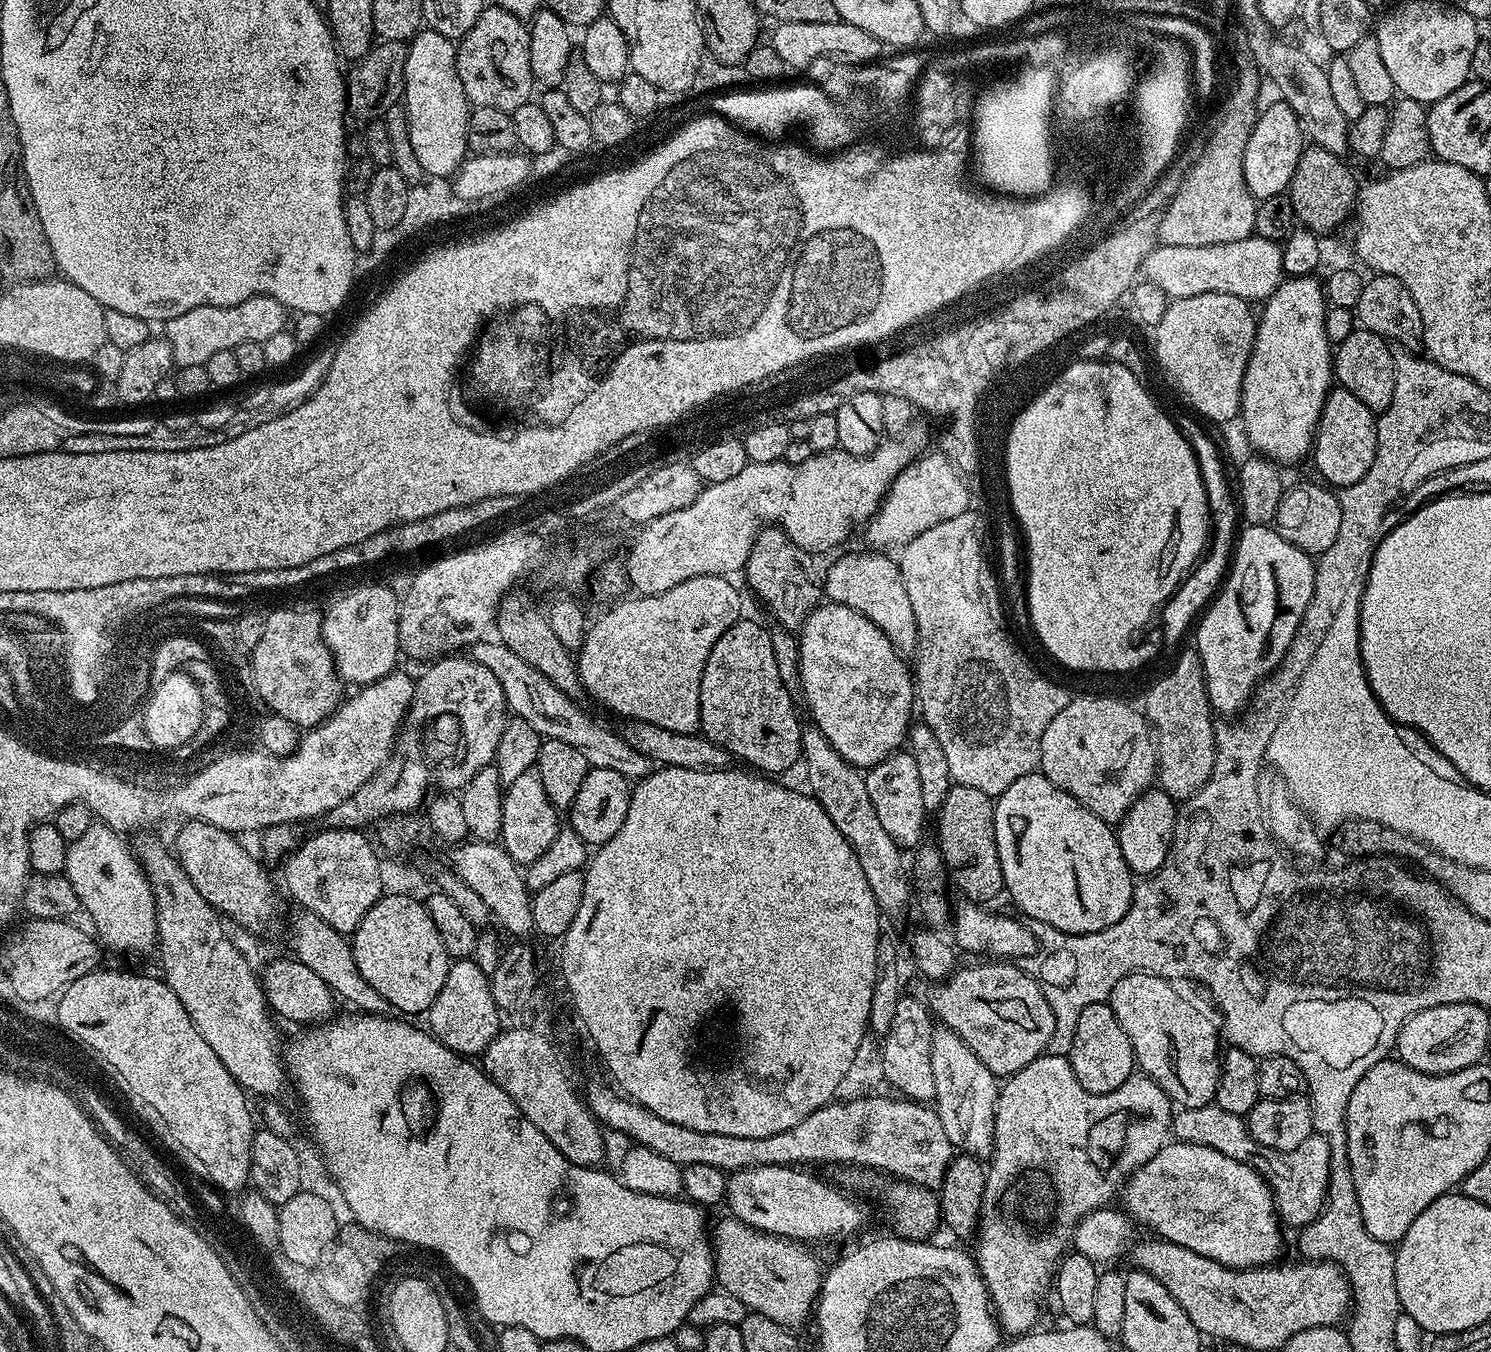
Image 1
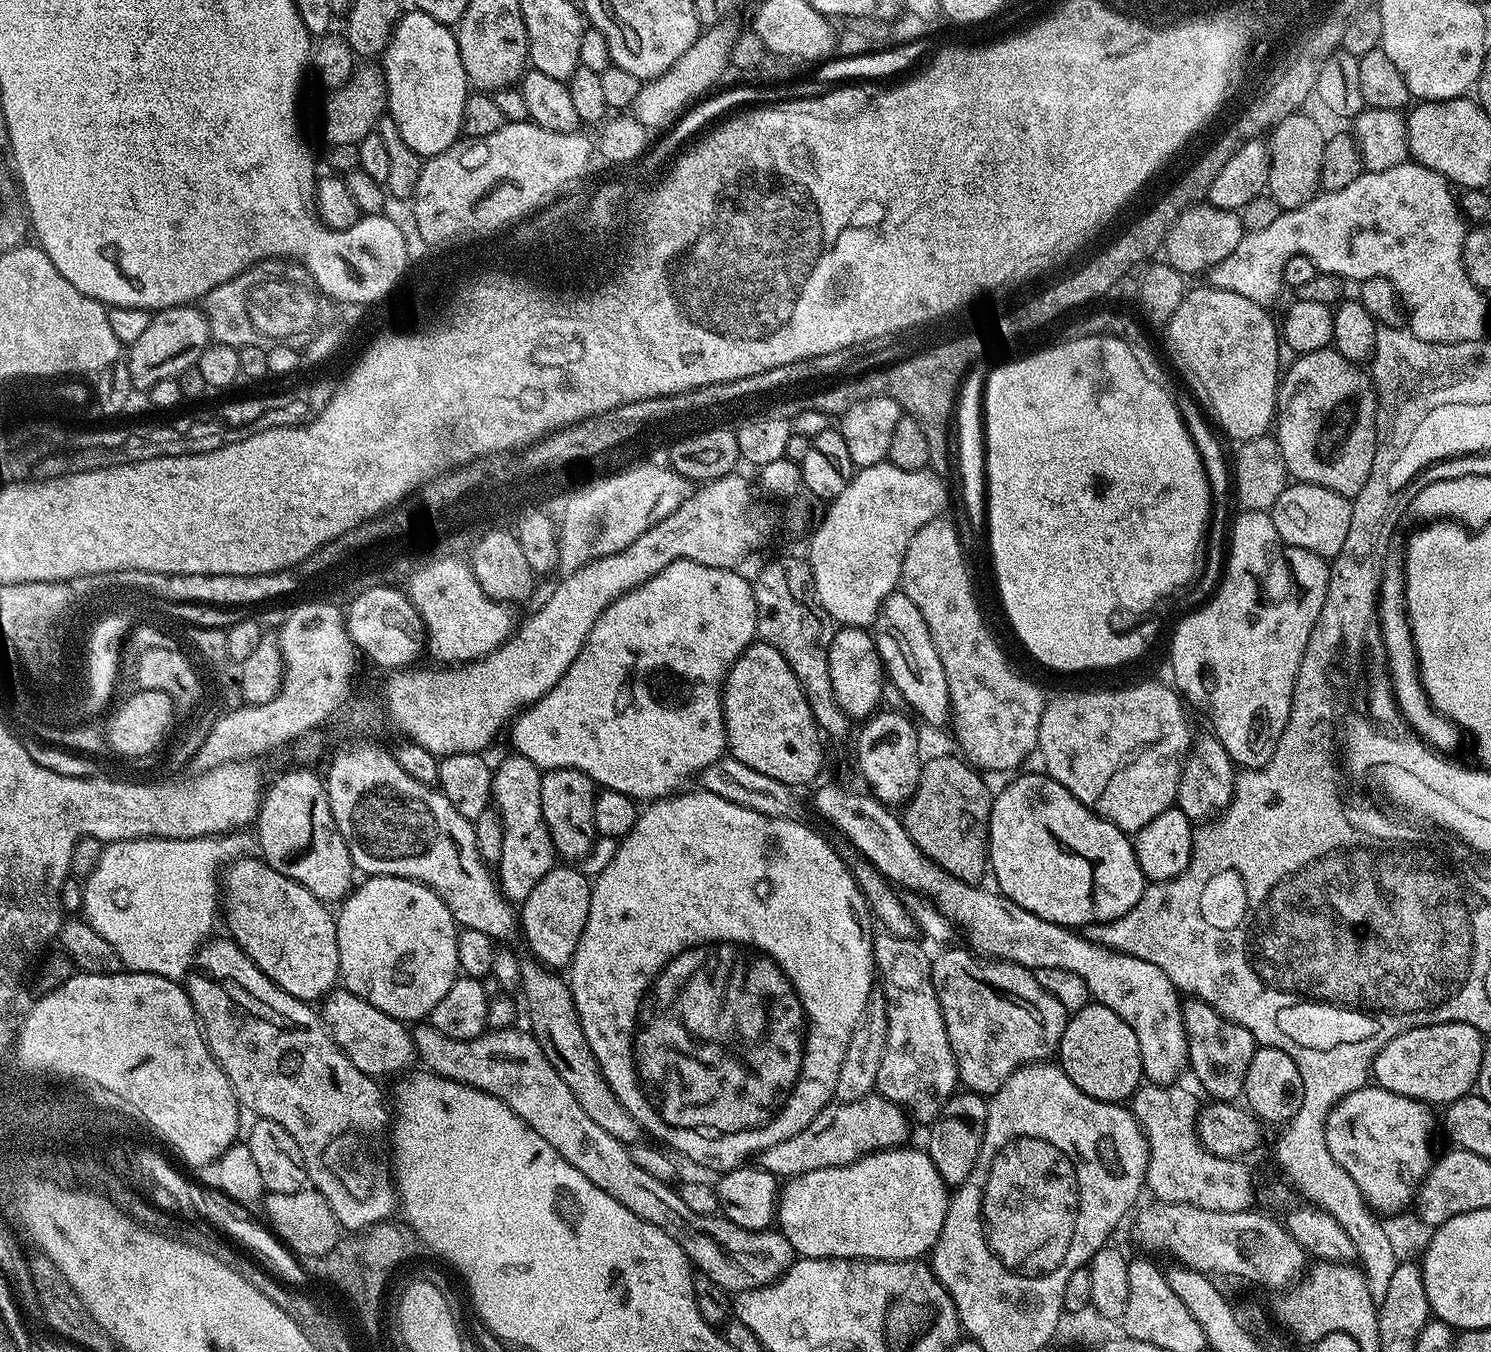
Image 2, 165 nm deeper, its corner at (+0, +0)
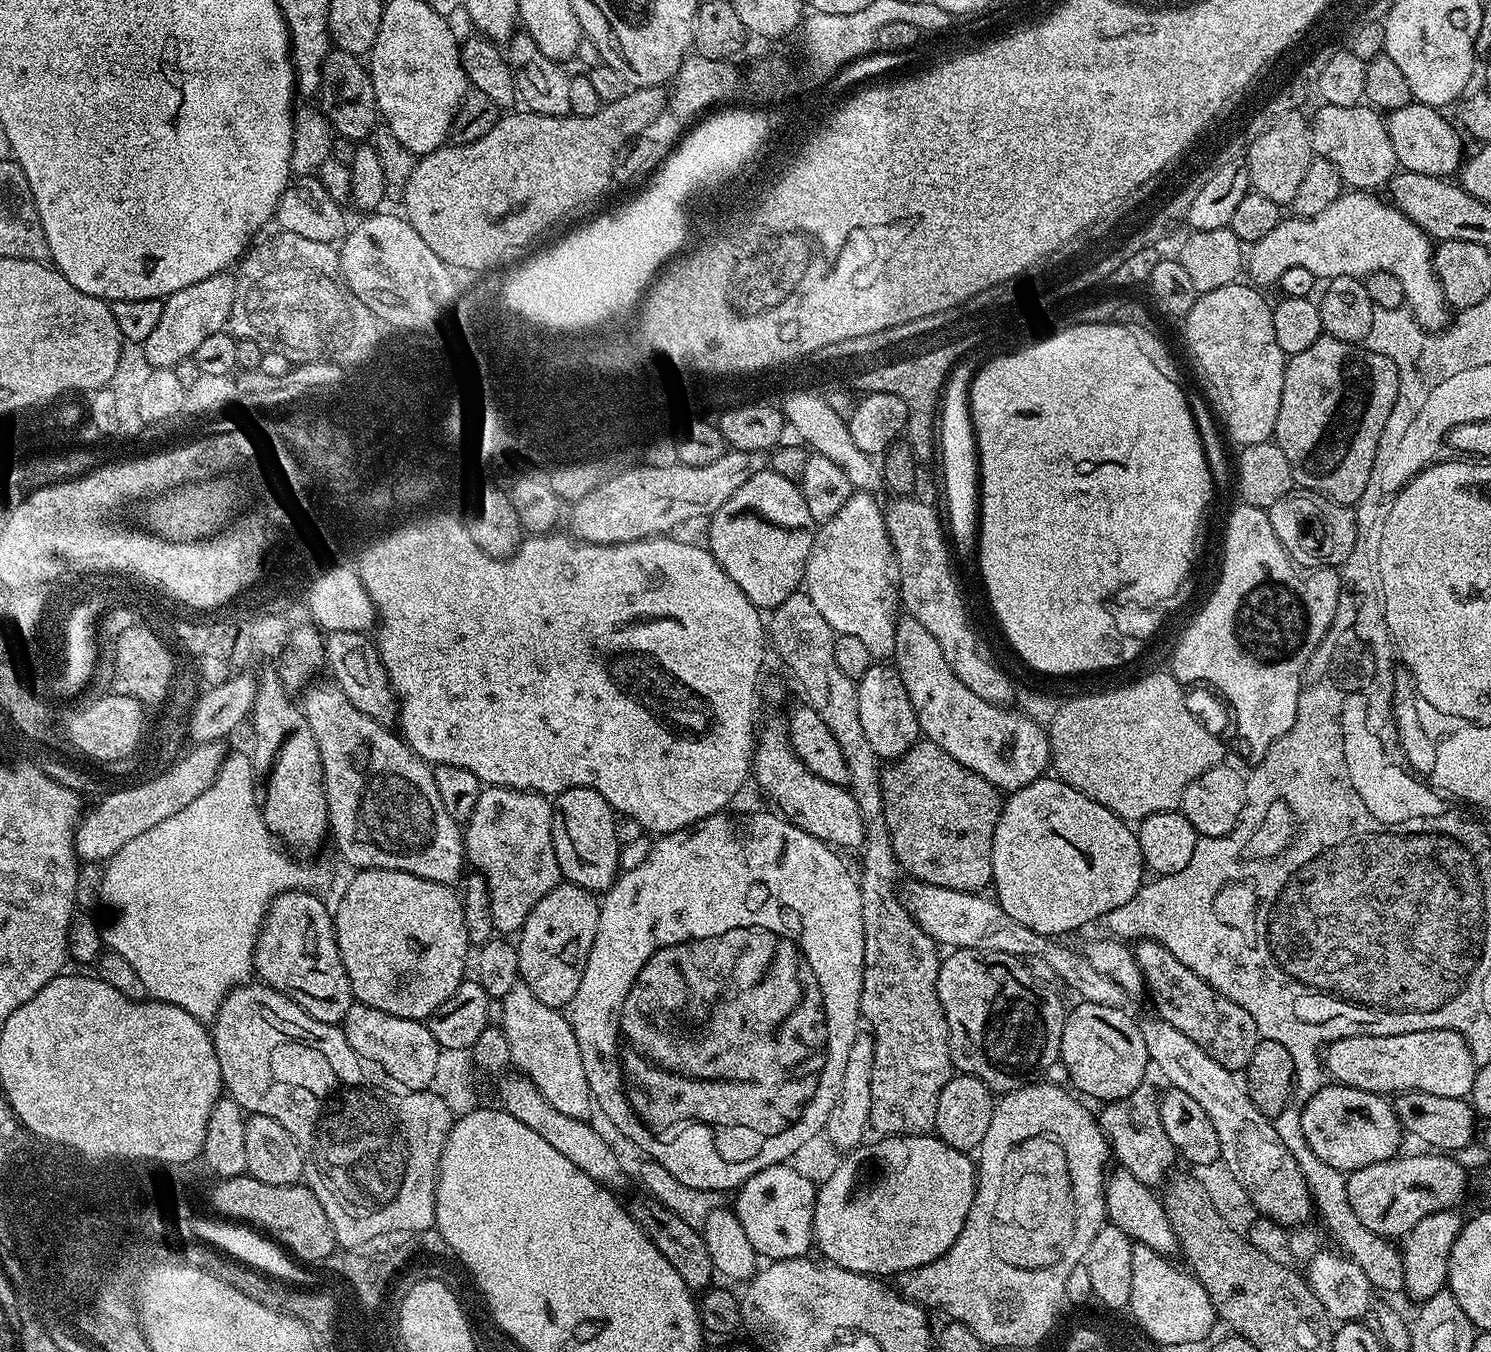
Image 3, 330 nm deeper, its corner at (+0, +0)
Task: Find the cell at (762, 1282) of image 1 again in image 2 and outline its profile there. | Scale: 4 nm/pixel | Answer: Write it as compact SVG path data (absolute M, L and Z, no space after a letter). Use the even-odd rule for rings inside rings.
M420 1022L411 1029L410 1033L415 1059L421 1060L424 1063L421 1065L427 1071L438 1074L442 1078L450 1078L454 1082L462 1082L466 1086L477 1088L506 1102L506 1106L510 1106L510 1110L514 1110L514 1114L518 1114L518 1118L522 1118L522 1122L526 1122L530 1130L542 1134L542 1138L546 1138L546 1142L550 1142L550 1146L554 1146L554 1150L558 1150L558 1154L562 1154L562 1158L566 1158L566 1162L570 1162L574 1170L586 1174L586 1178L590 1178L590 1182L594 1182L598 1190L606 1190L606 1194L610 1194L614 1202L622 1202L622 1206L626 1206L630 1214L638 1214L638 1218L658 1226L658 1230L666 1230L666 1234L670 1234L670 1238L674 1238L674 1242L682 1246L684 1253L698 1269L699 1275L710 1278L710 1282L722 1286L725 1292L735 1294L742 1290L775 1284L788 1271L788 1267L794 1263L794 1253L783 1232L746 1230L723 1214L707 1216L690 1210L690 1206L686 1206L683 1195L677 1189L675 1192L671 1188L673 1187L671 1183L654 1178L653 1175L642 1170L634 1163L625 1144L618 1142L618 1138L610 1138L610 1134L606 1134L602 1126L597 1126L586 1115L586 1110L578 1106L574 1094L570 1094L570 1086L562 1082L562 1074L558 1074L558 1070L550 1066L546 1054L542 1054L542 1046L538 1046L531 1031L519 1032L518 1029L519 1027L513 1026L485 1030L478 1038L463 1040L446 1038L446 1034L442 1034L442 1030L438 1030L430 1022Z

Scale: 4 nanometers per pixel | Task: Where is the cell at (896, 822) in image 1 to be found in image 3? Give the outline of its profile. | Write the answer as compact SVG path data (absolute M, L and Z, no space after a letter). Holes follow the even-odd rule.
M874 662L868 667L856 680L856 693L862 734L866 734L866 742L870 742L870 750L874 750L874 754L880 757L881 761L896 760L921 739L920 723L914 714L910 694L906 694L906 686L902 686L900 673L891 663Z

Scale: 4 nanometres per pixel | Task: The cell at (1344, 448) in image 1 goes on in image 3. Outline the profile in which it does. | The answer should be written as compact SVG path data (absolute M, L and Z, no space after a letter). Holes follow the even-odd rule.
M1327 334L1318 338L1314 346L1302 350L1302 354L1287 357L1284 366L1284 381L1282 382L1282 402L1278 406L1278 422L1274 433L1274 443L1286 454L1286 462L1290 462L1292 479L1299 487L1309 488L1312 492L1330 498L1336 504L1355 506L1362 497L1362 490L1366 489L1366 482L1370 482L1370 470L1374 466L1374 454L1378 450L1378 438L1382 438L1382 430L1386 430L1386 418L1390 418L1390 410L1394 410L1394 402L1398 398L1398 366L1386 354L1370 351L1360 344L1347 344L1338 338Z

